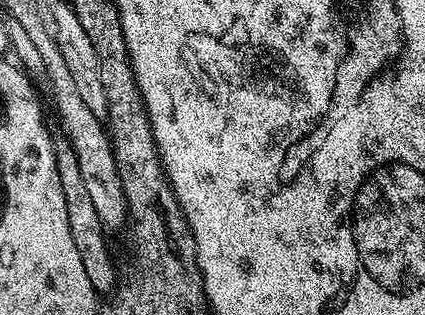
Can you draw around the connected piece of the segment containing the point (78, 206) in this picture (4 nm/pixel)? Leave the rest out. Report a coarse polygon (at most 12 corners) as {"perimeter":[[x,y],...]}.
{"perimeter":[[64,135],[53,137],[67,227],[99,295],[118,288],[107,230]]}

